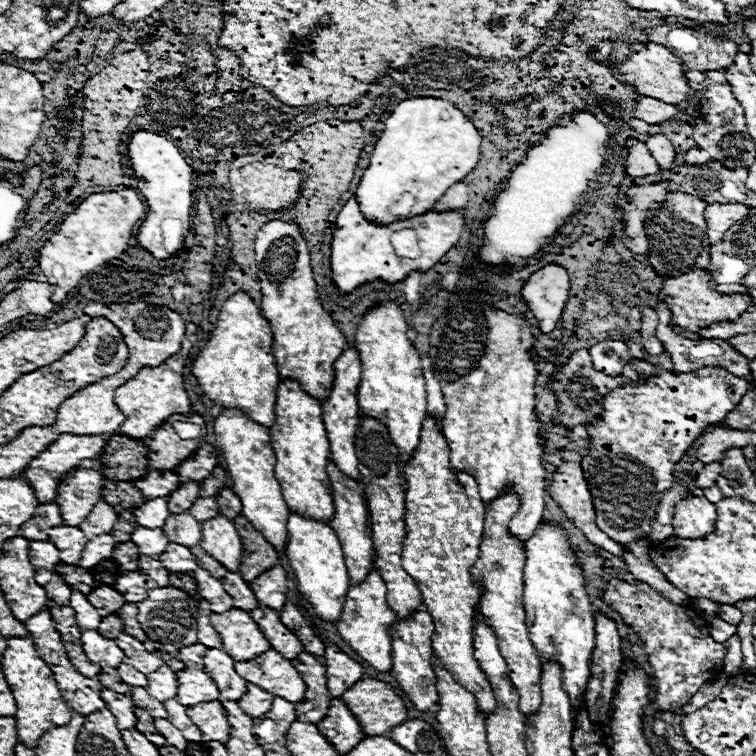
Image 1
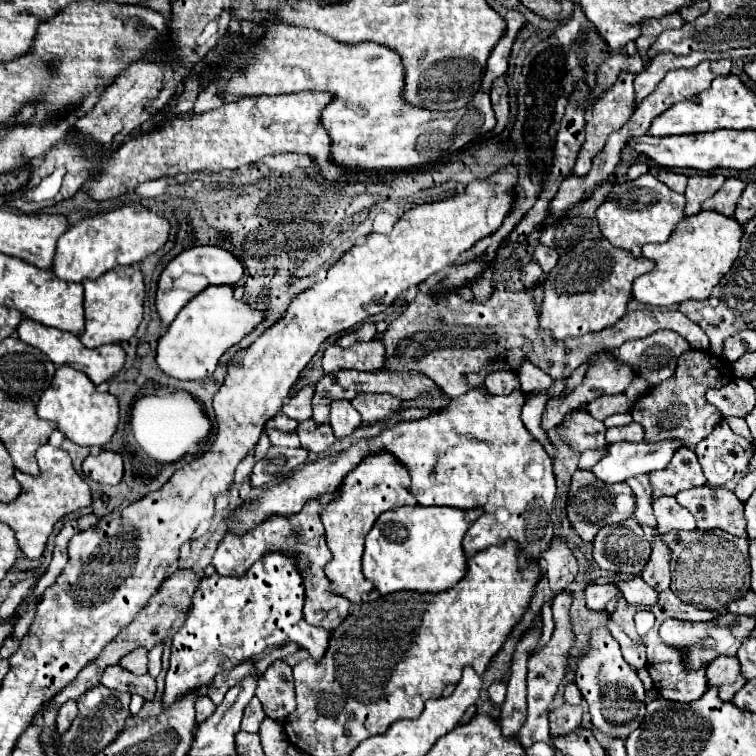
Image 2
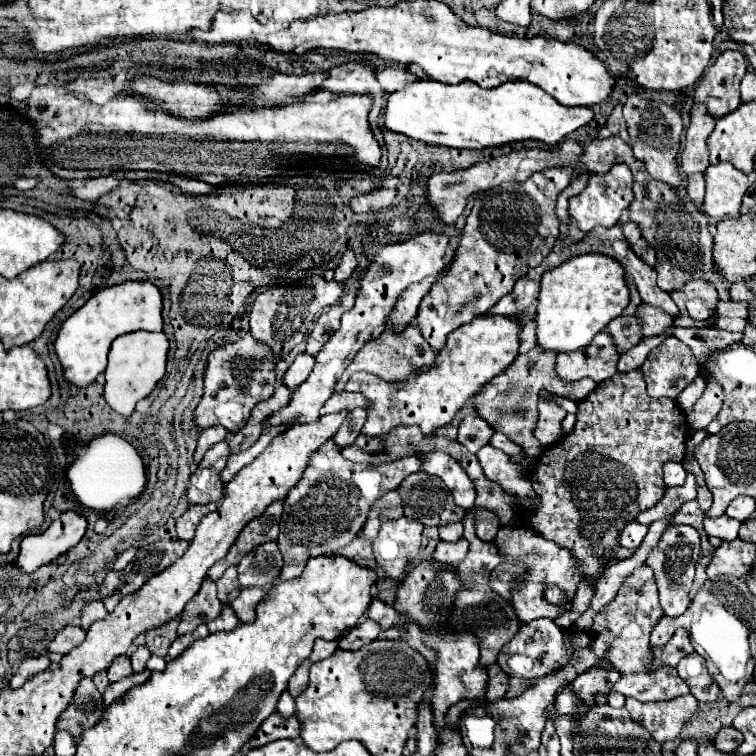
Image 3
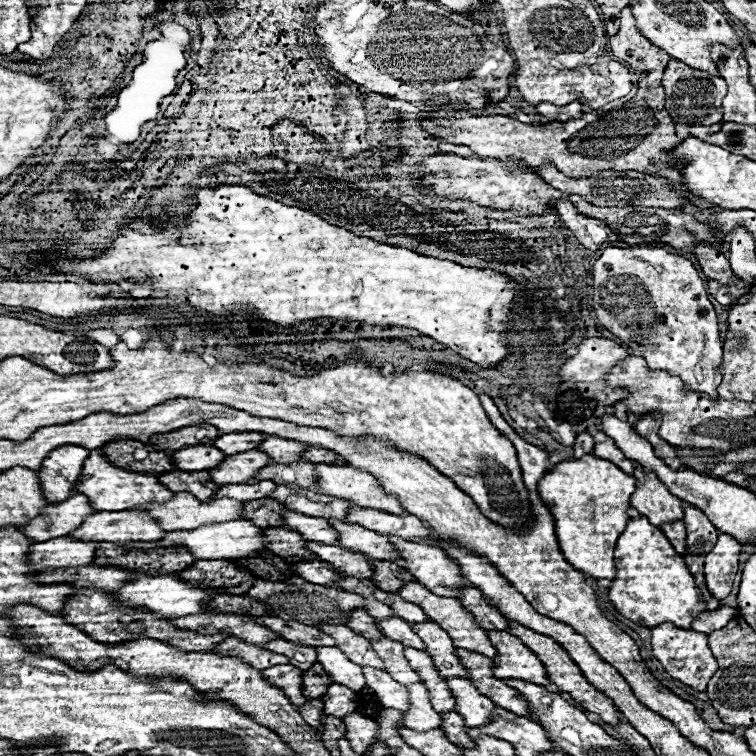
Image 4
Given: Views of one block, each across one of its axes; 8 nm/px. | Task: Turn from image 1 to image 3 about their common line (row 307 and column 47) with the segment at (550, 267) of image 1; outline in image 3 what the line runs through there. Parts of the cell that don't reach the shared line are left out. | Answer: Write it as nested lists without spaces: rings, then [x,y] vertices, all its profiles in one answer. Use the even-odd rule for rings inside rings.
[[[74,510],[64,512],[46,532],[28,534],[20,544],[20,554],[12,562],[22,572],[30,574],[44,564],[50,564],[60,554],[74,548],[86,532],[86,518]]]

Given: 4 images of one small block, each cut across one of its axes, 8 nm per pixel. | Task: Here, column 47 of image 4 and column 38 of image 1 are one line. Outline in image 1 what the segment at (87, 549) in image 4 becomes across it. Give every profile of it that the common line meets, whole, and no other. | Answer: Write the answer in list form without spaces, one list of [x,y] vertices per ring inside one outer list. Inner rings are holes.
[[[32,540],[32,544],[28,546],[28,554],[32,556],[32,564],[36,564],[36,568],[44,568],[54,572],[54,568],[60,564],[58,558],[58,548],[52,542],[36,542]]]

